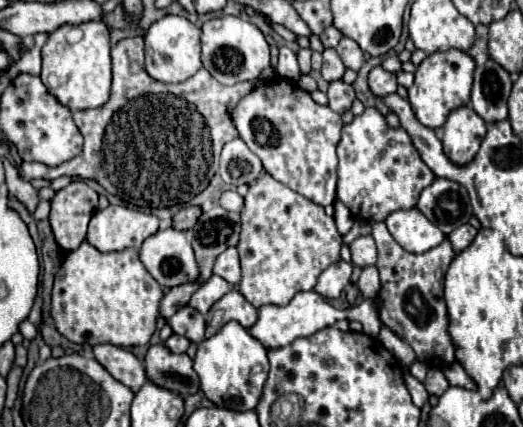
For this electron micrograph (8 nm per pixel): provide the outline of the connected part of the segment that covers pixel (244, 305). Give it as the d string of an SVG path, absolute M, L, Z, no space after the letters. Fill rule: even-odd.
M230 290L218 302L214 302L206 314L206 338L216 334L230 320L238 320L244 328L250 328L256 318L258 310L238 290Z

